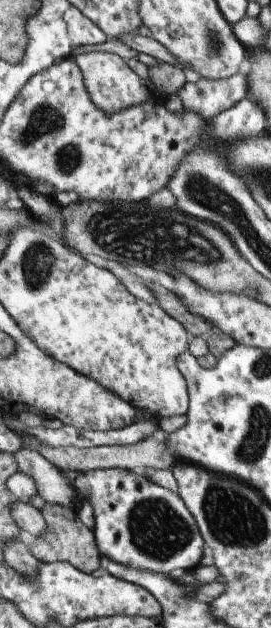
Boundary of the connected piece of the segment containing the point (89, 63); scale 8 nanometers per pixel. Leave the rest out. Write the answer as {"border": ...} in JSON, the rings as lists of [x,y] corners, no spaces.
{"border":[[[84,52],[73,57],[76,66],[80,70],[82,84],[84,84],[84,90],[88,94],[90,102],[98,110],[102,110],[106,116],[118,114],[124,108],[142,104],[142,102],[146,102],[156,92],[153,83],[148,78],[140,78],[116,54],[108,54],[108,52]]]}

